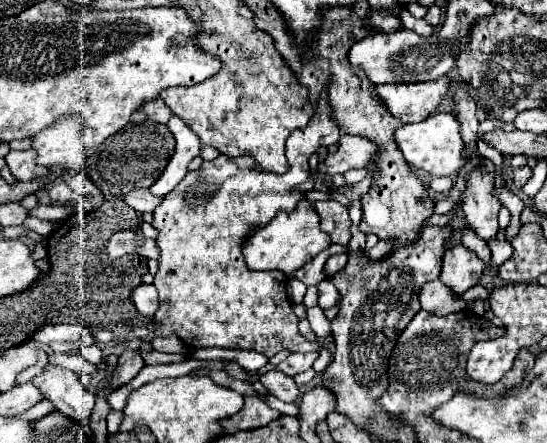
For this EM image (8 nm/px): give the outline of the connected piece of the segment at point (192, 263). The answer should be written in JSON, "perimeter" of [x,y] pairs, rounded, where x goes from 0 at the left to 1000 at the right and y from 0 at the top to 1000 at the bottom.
{"perimeter":[[[590,203],[580,230],[576,266],[525,312],[525,361],[528,384],[521,393],[499,393],[466,379],[466,361],[459,352],[411,352],[386,366],[371,366],[364,384],[342,388],[342,397],[298,447],[298,456],[280,479],[280,510],[291,519],[287,555],[294,560],[291,614],[283,619],[283,650],[291,659],[291,700],[283,722],[294,731],[287,754],[320,749],[331,767],[353,786],[364,781],[400,781],[400,786],[441,786],[441,790],[470,790],[484,804],[503,804],[514,790],[532,795],[581,792],[587,781],[554,763],[543,745],[543,713],[532,700],[532,677],[525,664],[525,628],[510,609],[461,612],[448,600],[444,587],[444,551],[459,524],[481,515],[506,479],[536,479],[543,456],[558,447],[558,433],[539,429],[539,420],[554,415],[565,402],[565,357],[580,343],[583,325],[612,325],[620,321],[620,284],[609,271],[605,239],[598,230],[598,203]]]}

